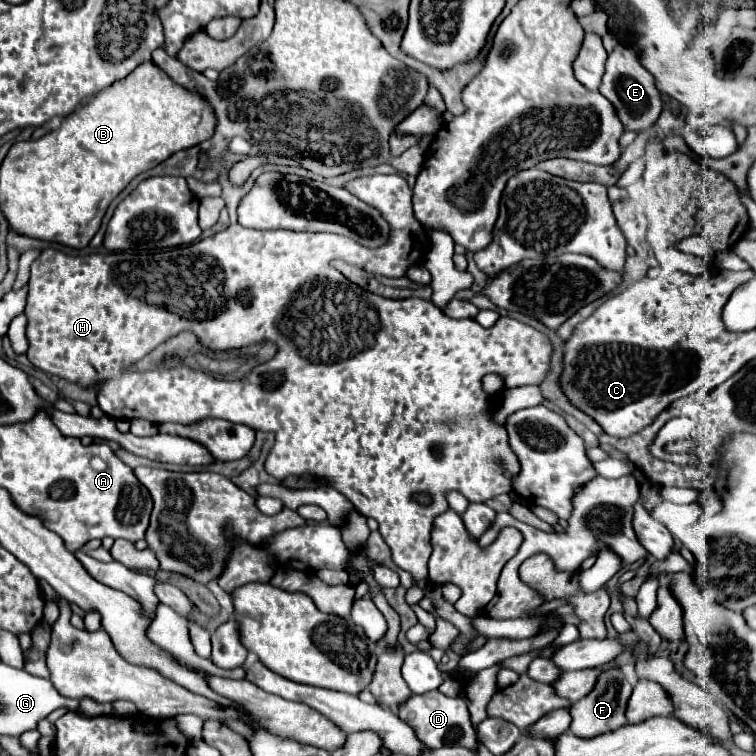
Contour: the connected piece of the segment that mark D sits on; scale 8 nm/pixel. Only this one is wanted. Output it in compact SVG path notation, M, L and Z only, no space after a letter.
M438 690L429 692L424 695L412 695L408 699L408 703L404 703L404 707L400 707L398 717L402 721L406 721L414 729L416 737L430 749L458 745L458 747L466 747L466 749L478 753L478 741L476 741L476 733L474 733L474 727L470 721L470 711L463 699L460 696L445 696Z

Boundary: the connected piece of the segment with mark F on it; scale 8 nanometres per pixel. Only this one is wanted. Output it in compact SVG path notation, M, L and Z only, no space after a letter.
M602 667L594 689L586 697L582 697L580 701L572 703L570 731L580 737L592 737L592 735L600 735L604 731L614 731L622 725L626 725L624 711L626 711L626 701L628 701L630 693L632 693L632 685L628 683L628 679L624 677L620 667Z

